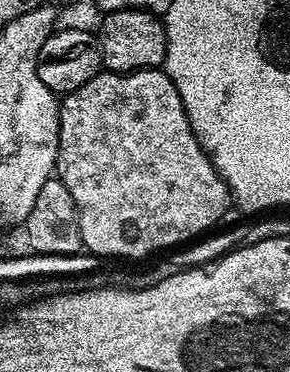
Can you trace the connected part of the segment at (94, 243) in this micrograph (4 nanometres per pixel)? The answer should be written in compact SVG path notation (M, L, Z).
M108 69L102 70L95 77L91 77L91 81L79 85L79 89L68 92L60 100L60 105L59 153L57 154L55 175L56 178L63 181L63 185L67 185L67 190L71 192L71 201L75 201L75 209L79 217L79 229L81 230L81 241L84 250L88 254L98 257L110 255L113 259L141 259L144 255L151 254L152 251L161 251L164 247L175 246L176 243L186 242L185 244L188 244L190 241L204 236L209 231L207 230L208 227L215 226L224 217L225 210L231 207L230 189L221 179L217 166L214 165L207 152L199 145L199 141L191 129L191 121L187 121L187 113L183 109L179 89L175 89L171 77L166 75L164 70L150 69L128 73L118 73Z

